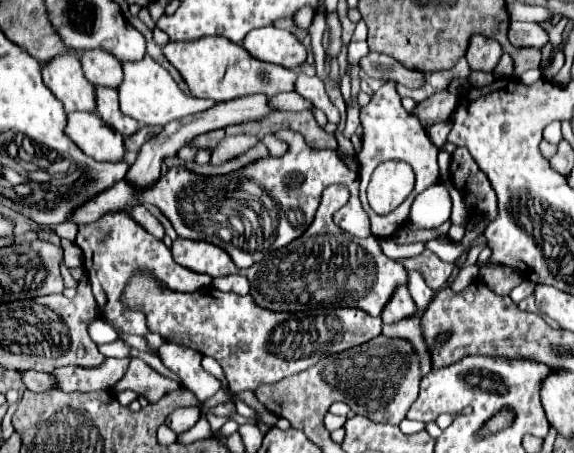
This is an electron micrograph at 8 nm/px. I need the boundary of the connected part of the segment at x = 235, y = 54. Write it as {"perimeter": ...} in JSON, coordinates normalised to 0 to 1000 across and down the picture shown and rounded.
{"perimeter":[[[354,82],[343,91],[319,91],[319,95],[294,91],[284,104],[284,121],[315,161],[336,214],[402,223],[441,205],[458,205],[465,214],[476,214],[493,201],[514,201],[514,179],[517,179],[514,157],[497,152],[490,143],[458,139],[437,126],[420,99],[402,95],[392,82]]]}

